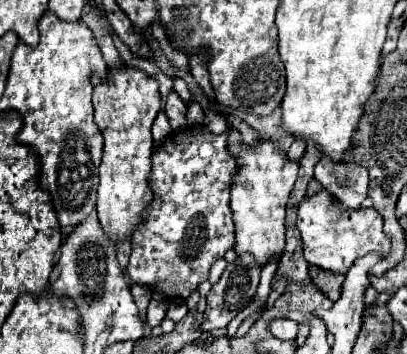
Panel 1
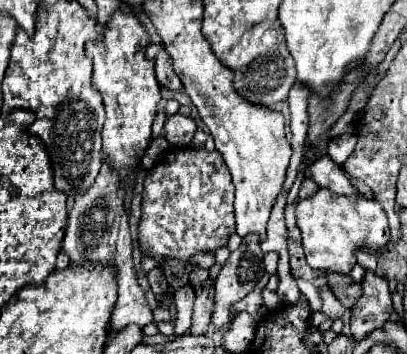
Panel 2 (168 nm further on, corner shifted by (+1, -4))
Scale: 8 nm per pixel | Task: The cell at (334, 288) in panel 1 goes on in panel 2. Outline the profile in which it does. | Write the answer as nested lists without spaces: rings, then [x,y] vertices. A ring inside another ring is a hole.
[[[326,273],[326,279],[328,279],[328,285],[330,285],[332,293],[336,295],[336,299],[338,299],[346,309],[350,309],[350,307],[358,301],[358,297],[362,295],[360,283],[354,283],[350,275]]]

